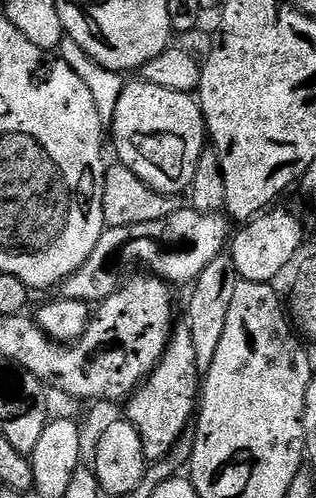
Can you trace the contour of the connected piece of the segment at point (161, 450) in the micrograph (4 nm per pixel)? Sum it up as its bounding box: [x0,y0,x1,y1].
[125,324,200,464]

